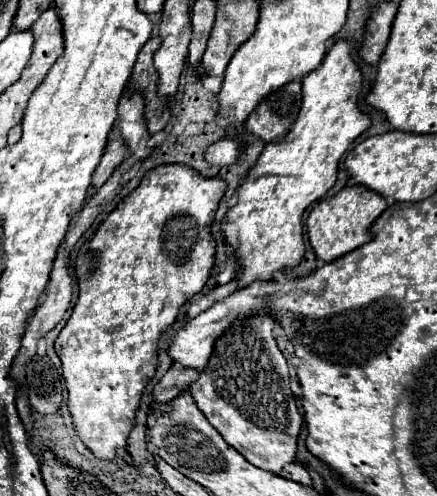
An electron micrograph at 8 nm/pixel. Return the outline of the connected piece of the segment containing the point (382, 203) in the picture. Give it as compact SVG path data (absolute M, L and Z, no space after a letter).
M348 185L334 197L314 205L306 225L310 245L316 251L316 257L320 257L322 261L334 261L340 255L364 245L370 239L370 225L380 217L386 207L386 199L364 185Z

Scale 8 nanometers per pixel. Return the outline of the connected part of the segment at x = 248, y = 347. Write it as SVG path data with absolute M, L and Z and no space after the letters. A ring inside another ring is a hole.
M268 315L230 327L228 335L218 339L200 379L190 385L190 395L228 445L252 465L270 473L280 473L286 463L296 459L302 415L290 391L288 361L278 349L272 329L274 319Z

